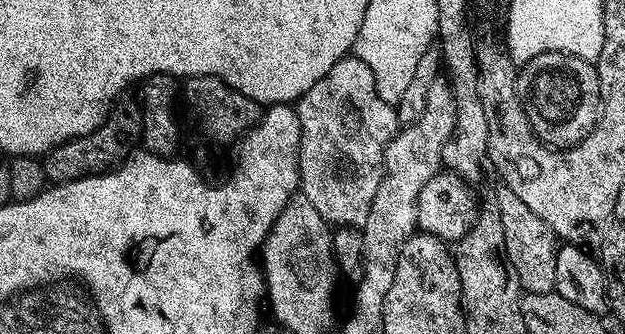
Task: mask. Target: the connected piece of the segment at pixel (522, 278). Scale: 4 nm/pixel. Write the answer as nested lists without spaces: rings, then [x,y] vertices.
[[[500,188],[497,208],[501,215],[501,227],[505,227],[505,256],[512,273],[517,275],[519,288],[523,293],[553,293],[557,279],[557,238],[551,228],[541,219],[541,215],[533,215],[513,191]]]

